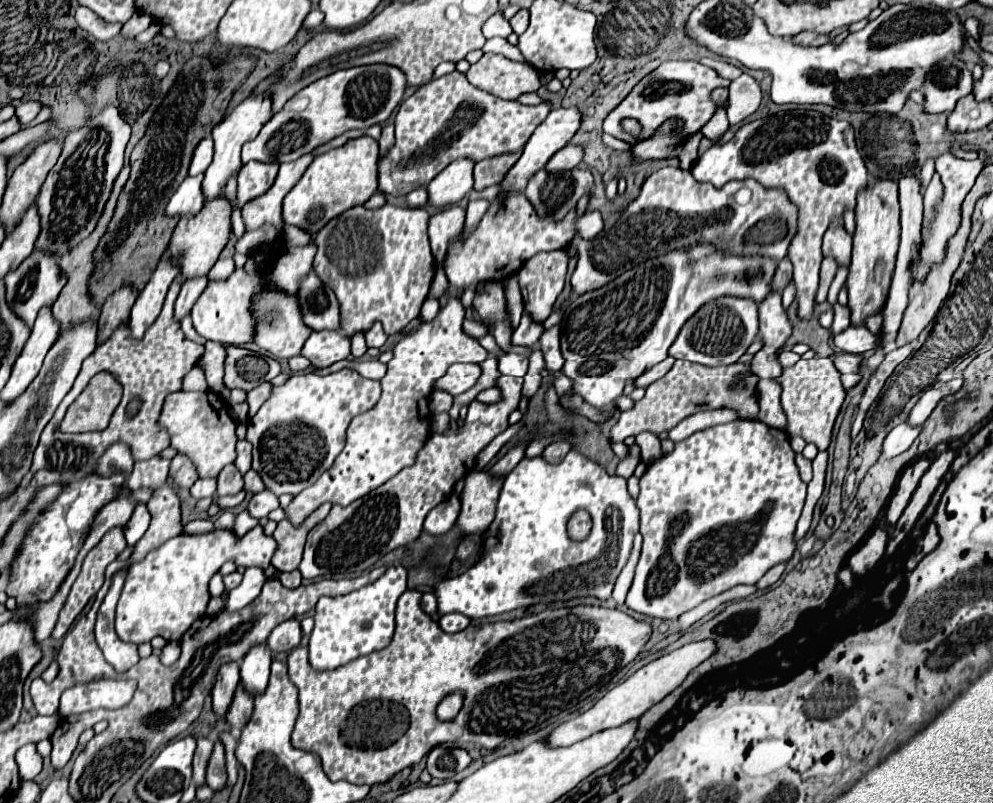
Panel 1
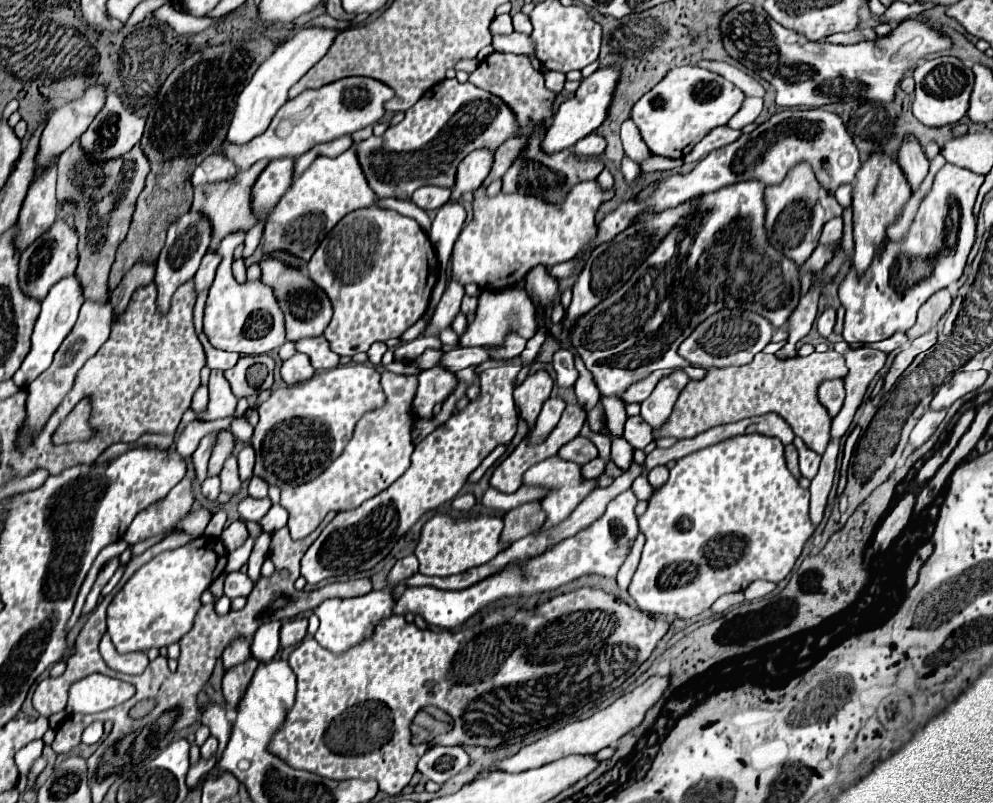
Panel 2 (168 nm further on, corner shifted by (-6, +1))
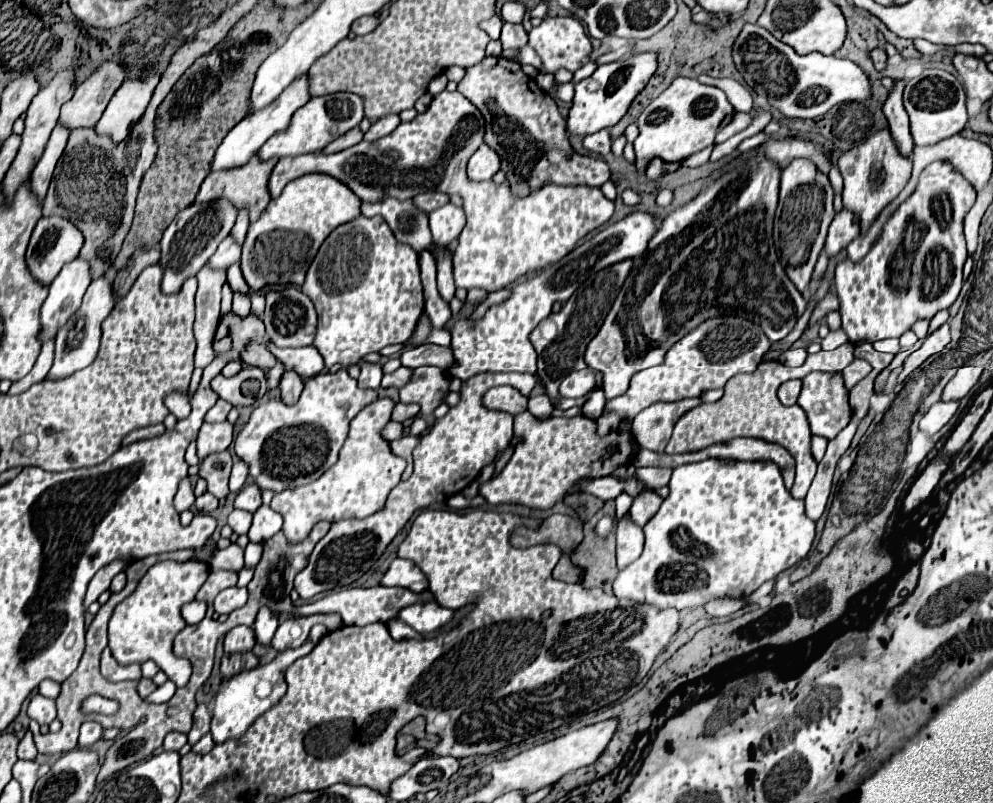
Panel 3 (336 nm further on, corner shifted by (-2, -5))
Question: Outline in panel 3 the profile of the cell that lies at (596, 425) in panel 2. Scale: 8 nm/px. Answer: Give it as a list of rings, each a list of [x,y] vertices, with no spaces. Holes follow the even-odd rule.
[[[719,316],[703,322],[693,332],[683,336],[669,352],[661,366],[653,366],[637,372],[631,378],[631,386],[623,396],[611,398],[605,404],[605,412],[595,420],[597,434],[605,436],[617,430],[623,418],[635,418],[643,408],[655,402],[675,402],[689,396],[699,396],[711,388],[723,388],[725,382],[741,372],[751,372],[761,362],[763,354],[771,348],[763,330],[739,316]]]

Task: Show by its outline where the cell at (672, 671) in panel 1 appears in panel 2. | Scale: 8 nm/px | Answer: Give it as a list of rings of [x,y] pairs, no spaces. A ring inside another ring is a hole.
[[[651,676],[645,684],[637,686],[633,692],[621,696],[619,700],[615,700],[611,706],[607,706],[605,710],[593,714],[591,718],[585,718],[585,720],[577,720],[577,722],[571,722],[567,724],[565,728],[529,744],[529,746],[523,746],[515,756],[511,758],[505,758],[505,760],[499,760],[499,762],[493,762],[489,768],[481,770],[475,778],[485,778],[489,776],[491,772],[495,770],[501,770],[501,772],[525,772],[525,770],[531,770],[531,768],[539,768],[543,764],[549,764],[549,762],[555,762],[555,760],[561,760],[563,756],[571,756],[571,754],[595,754],[607,746],[613,746],[623,734],[627,734],[629,730],[633,730],[635,726],[641,724],[641,720],[645,718],[645,712],[661,698],[661,694],[665,692],[669,684],[669,678],[667,676]]]

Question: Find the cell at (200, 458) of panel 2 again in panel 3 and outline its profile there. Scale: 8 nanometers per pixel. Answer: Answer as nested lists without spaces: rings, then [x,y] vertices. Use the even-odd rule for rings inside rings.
[[[205,422],[197,436],[199,462],[203,462],[209,454],[227,450],[231,440],[233,440],[233,426],[229,422],[219,422],[219,424]]]

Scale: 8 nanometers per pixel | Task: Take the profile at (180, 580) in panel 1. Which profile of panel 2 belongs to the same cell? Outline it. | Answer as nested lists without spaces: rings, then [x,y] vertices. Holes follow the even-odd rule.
[[[197,538],[177,550],[161,552],[141,566],[107,608],[107,632],[117,652],[147,652],[149,648],[167,648],[179,642],[191,630],[193,618],[201,608],[199,598],[215,580],[217,562],[223,554],[225,546],[219,538],[215,538],[215,552],[209,538]]]

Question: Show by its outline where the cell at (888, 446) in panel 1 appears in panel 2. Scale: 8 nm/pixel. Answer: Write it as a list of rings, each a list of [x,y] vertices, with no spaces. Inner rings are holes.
[[[929,408],[929,410],[921,416],[921,420],[917,422],[917,426],[913,428],[913,432],[911,432],[911,436],[909,436],[909,444],[915,446],[915,448],[919,448],[919,446],[937,430],[937,426],[943,422],[945,414],[947,414],[947,410],[931,410],[931,408]]]

